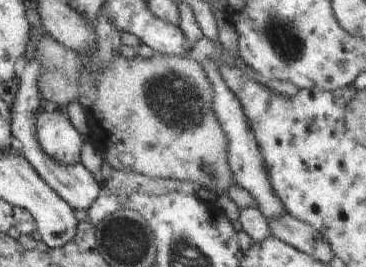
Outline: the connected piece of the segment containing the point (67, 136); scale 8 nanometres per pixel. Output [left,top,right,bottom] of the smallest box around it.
[36,106,85,165]

